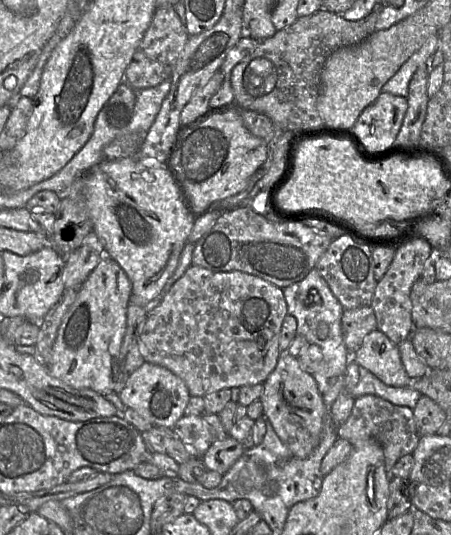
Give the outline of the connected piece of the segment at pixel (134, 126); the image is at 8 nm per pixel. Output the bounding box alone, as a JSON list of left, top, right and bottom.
[128,79,171,139]

